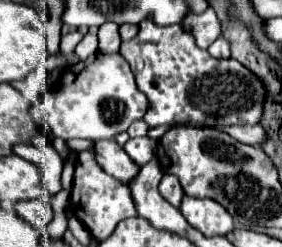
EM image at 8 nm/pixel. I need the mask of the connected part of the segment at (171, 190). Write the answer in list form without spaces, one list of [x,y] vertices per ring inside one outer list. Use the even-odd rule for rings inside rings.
[[[165,174],[165,176],[161,178],[159,192],[161,192],[161,196],[163,196],[169,204],[173,204],[175,208],[181,204],[183,190],[181,190],[181,184],[179,184],[177,176],[173,176],[173,174]]]

